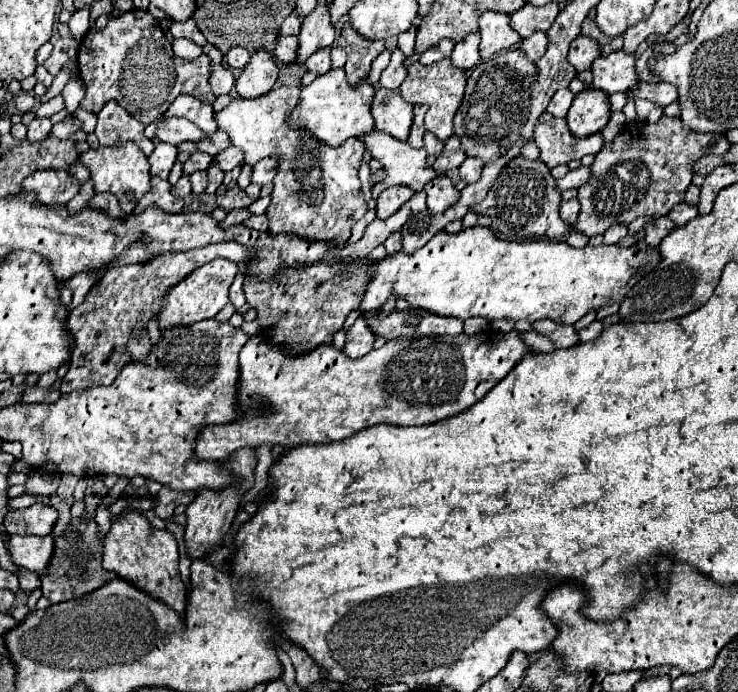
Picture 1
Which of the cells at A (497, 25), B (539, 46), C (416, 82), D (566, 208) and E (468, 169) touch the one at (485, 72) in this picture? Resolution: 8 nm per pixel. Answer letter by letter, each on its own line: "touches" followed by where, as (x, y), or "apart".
A: touches (499, 52)
B: touches (526, 54)
C: touches (459, 105)
D: apart
E: touches (476, 158)

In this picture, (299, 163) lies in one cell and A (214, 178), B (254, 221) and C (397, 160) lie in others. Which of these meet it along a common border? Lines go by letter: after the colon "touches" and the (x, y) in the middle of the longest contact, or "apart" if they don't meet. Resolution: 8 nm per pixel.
A: apart
B: touches (268, 221)
C: touches (362, 143)

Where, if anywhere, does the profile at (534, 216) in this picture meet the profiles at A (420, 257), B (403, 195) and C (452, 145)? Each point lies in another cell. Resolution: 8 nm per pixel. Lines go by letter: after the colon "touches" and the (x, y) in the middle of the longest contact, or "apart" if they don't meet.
A: touches (521, 241)
B: apart
C: apart

